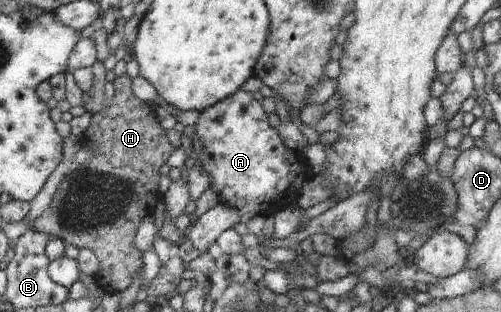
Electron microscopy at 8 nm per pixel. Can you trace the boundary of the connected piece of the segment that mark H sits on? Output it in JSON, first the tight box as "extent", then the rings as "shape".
{"extent":[31,74,175,292],"shape":[[[127,74],[116,77],[114,98],[110,106],[92,115],[90,126],[81,134],[80,146],[94,148],[88,161],[79,164],[60,184],[53,197],[53,204],[46,215],[36,219],[31,226],[37,232],[60,239],[78,249],[91,250],[100,262],[97,283],[103,292],[122,292],[131,284],[136,273],[144,266],[143,253],[134,246],[134,236],[142,218],[154,215],[164,192],[159,189],[160,168],[175,151],[162,129],[159,113],[152,111],[147,103],[139,100],[132,91],[132,78]]]}

